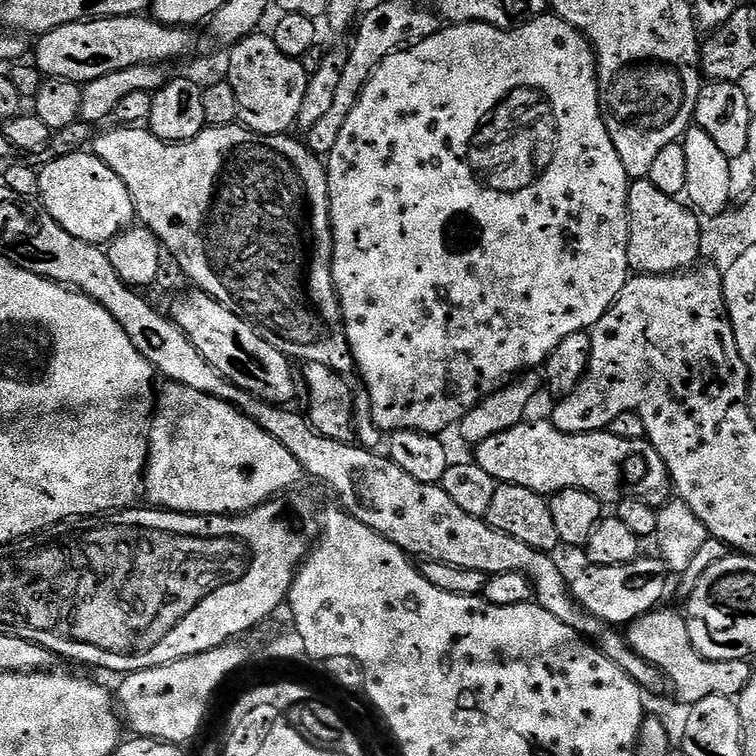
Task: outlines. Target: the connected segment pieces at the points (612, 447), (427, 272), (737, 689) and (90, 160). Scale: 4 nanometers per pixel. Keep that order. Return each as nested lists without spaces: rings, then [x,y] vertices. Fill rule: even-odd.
[[[547,419],[528,423],[518,423],[510,430],[494,434],[494,438],[486,438],[475,445],[475,464],[482,466],[482,470],[499,483],[526,486],[545,498],[554,492],[577,488],[588,490],[601,502],[638,498],[653,506],[663,506],[669,501],[668,468],[647,439],[618,438],[611,430],[595,435],[566,434],[559,432]]]
[[[545,14],[545,15],[543,15],[543,16],[540,16],[540,17],[538,17],[538,19],[537,19],[537,20],[531,20],[531,22],[529,22],[529,24],[521,24],[521,25],[519,25],[519,26],[517,26],[517,27],[515,27],[515,28],[509,28],[509,29],[506,29],[506,28],[495,28],[495,27],[494,27],[494,26],[493,26],[493,24],[478,24],[478,23],[475,23],[475,22],[473,22],[473,23],[471,23],[471,24],[452,24],[452,25],[451,25],[451,26],[444,26],[444,27],[441,27],[441,29],[440,29],[440,31],[438,31],[438,32],[436,32],[436,33],[434,33],[434,34],[433,34],[433,36],[431,36],[431,37],[430,37],[430,38],[426,38],[426,39],[425,39],[425,40],[422,40],[422,39],[421,39],[421,40],[418,40],[418,41],[415,41],[415,43],[413,43],[413,44],[412,44],[412,45],[411,45],[411,46],[405,46],[405,47],[403,47],[403,48],[401,48],[401,49],[400,49],[400,51],[399,51],[399,52],[394,52],[394,53],[392,53],[392,55],[391,55],[391,56],[388,56],[388,57],[386,57],[386,58],[385,58],[385,59],[384,59],[384,60],[383,60],[383,61],[382,61],[382,63],[381,63],[381,64],[380,64],[380,65],[379,65],[379,66],[378,66],[378,67],[377,67],[377,68],[376,68],[376,71],[375,71],[375,72],[374,72],[374,73],[373,73],[373,74],[372,74],[372,76],[371,76],[371,77],[370,77],[370,78],[369,78],[369,80],[368,80],[368,81],[367,81],[367,82],[366,82],[366,84],[365,84],[365,86],[364,86],[364,89],[363,89],[363,90],[362,90],[362,91],[361,91],[361,92],[360,92],[360,96],[359,96],[359,97],[358,97],[358,98],[357,98],[357,102],[356,102],[356,104],[355,104],[355,106],[354,106],[354,107],[353,107],[353,109],[352,109],[352,110],[350,110],[350,114],[349,114],[349,118],[348,118],[348,119],[347,119],[347,120],[346,120],[346,124],[345,124],[345,125],[344,125],[344,126],[342,126],[342,134],[338,134],[338,143],[336,143],[336,144],[335,144],[335,146],[334,146],[334,150],[333,150],[333,151],[332,151],[332,152],[330,152],[330,153],[328,153],[328,155],[327,155],[327,157],[326,157],[326,167],[327,167],[327,170],[328,170],[328,189],[329,189],[329,190],[330,190],[330,210],[331,210],[331,211],[332,211],[332,278],[331,278],[331,283],[332,283],[332,284],[333,284],[333,285],[334,285],[334,288],[335,288],[335,291],[336,291],[336,292],[337,292],[337,293],[338,293],[338,303],[339,303],[339,305],[340,305],[340,312],[341,312],[341,314],[343,314],[343,315],[344,315],[344,329],[345,329],[345,330],[346,330],[346,336],[347,336],[347,338],[348,338],[348,341],[349,341],[349,342],[350,342],[350,344],[351,344],[351,350],[352,350],[352,356],[353,356],[353,357],[354,357],[354,358],[355,358],[355,360],[356,360],[356,368],[357,368],[357,369],[358,369],[358,373],[359,373],[359,372],[360,372],[360,376],[361,376],[361,378],[362,378],[362,379],[364,379],[364,384],[365,384],[365,386],[366,386],[366,387],[368,387],[368,396],[369,396],[369,398],[370,398],[370,399],[372,399],[372,420],[373,420],[373,422],[374,422],[374,423],[376,423],[376,424],[377,424],[377,426],[378,426],[378,427],[380,427],[380,428],[385,428],[385,430],[386,430],[386,431],[385,431],[385,433],[388,433],[388,434],[391,434],[391,433],[393,433],[393,432],[401,432],[401,431],[402,431],[402,430],[414,430],[414,431],[415,431],[415,432],[430,432],[430,433],[433,433],[433,434],[444,434],[444,431],[446,431],[446,430],[447,430],[447,428],[448,428],[448,427],[450,427],[450,426],[451,426],[451,424],[452,424],[452,427],[453,427],[453,426],[456,426],[456,425],[459,425],[459,422],[460,422],[460,419],[461,419],[461,418],[462,418],[462,417],[464,417],[464,415],[466,415],[466,414],[467,414],[467,413],[468,413],[468,412],[469,412],[469,411],[470,411],[470,410],[474,410],[474,406],[478,406],[478,405],[479,405],[479,404],[481,404],[481,402],[482,402],[482,401],[483,401],[483,400],[484,400],[484,399],[486,399],[486,397],[488,397],[488,396],[492,396],[492,395],[494,395],[494,394],[495,394],[495,392],[498,392],[498,391],[500,391],[500,389],[501,389],[501,388],[503,388],[503,387],[504,387],[504,385],[505,385],[505,384],[507,384],[507,383],[509,383],[509,380],[510,380],[510,378],[515,378],[515,377],[517,377],[517,376],[519,376],[519,375],[521,375],[521,374],[523,374],[523,373],[525,373],[525,372],[527,372],[527,371],[529,371],[529,370],[536,370],[536,369],[539,369],[539,368],[540,368],[540,367],[541,367],[541,365],[543,365],[543,364],[544,364],[544,363],[545,363],[545,361],[547,361],[547,359],[548,359],[548,357],[549,357],[549,356],[551,356],[551,355],[552,355],[552,351],[553,351],[553,350],[554,350],[554,349],[555,349],[555,348],[557,348],[557,346],[558,346],[558,345],[560,345],[560,343],[561,343],[561,342],[562,342],[562,338],[570,338],[570,334],[578,334],[578,333],[579,333],[579,332],[588,332],[588,331],[589,331],[589,330],[591,330],[591,329],[592,329],[592,328],[593,328],[593,326],[595,326],[595,324],[597,324],[597,323],[598,323],[598,321],[600,321],[600,320],[601,320],[601,319],[602,319],[602,317],[603,317],[603,316],[605,316],[605,315],[606,315],[606,313],[608,313],[608,312],[609,312],[609,311],[610,311],[610,310],[611,310],[611,308],[612,308],[612,306],[613,306],[613,304],[615,304],[615,302],[616,302],[616,299],[617,299],[617,298],[618,298],[618,294],[619,294],[619,293],[620,293],[620,291],[621,291],[621,290],[622,290],[622,286],[623,286],[623,285],[624,285],[624,284],[625,284],[625,283],[626,283],[626,282],[627,282],[627,280],[629,280],[629,279],[630,279],[630,269],[629,269],[629,267],[628,267],[628,189],[629,189],[629,187],[630,187],[630,178],[629,178],[629,177],[628,177],[628,175],[627,175],[627,174],[626,174],[626,166],[622,166],[622,158],[618,158],[618,150],[614,150],[614,142],[610,142],[610,134],[609,134],[609,133],[608,133],[608,131],[607,131],[607,130],[606,130],[606,122],[605,122],[605,121],[604,121],[604,116],[603,116],[603,115],[602,115],[602,114],[601,114],[601,113],[600,113],[600,81],[599,81],[599,80],[597,80],[597,79],[596,79],[596,54],[595,54],[595,52],[593,52],[593,50],[592,50],[592,44],[591,44],[591,42],[590,42],[590,41],[589,41],[589,40],[588,40],[588,39],[587,39],[587,38],[585,38],[585,37],[584,37],[584,33],[583,33],[583,32],[580,32],[580,31],[578,31],[578,30],[577,30],[577,29],[576,29],[576,25],[575,25],[575,23],[572,23],[572,22],[569,22],[569,21],[567,21],[567,20],[563,20],[563,18],[562,18],[562,17],[561,17],[561,16],[558,16],[558,15],[555,15],[555,14]]]
[[[657,606],[646,615],[640,616],[627,625],[628,644],[650,666],[658,666],[665,681],[670,685],[670,692],[684,703],[691,706],[702,702],[702,698],[711,696],[730,696],[738,698],[746,690],[746,682],[754,674],[754,668],[748,660],[711,660],[703,656],[690,642],[690,630],[683,611],[675,612],[672,608]]]
[[[85,150],[69,156],[49,159],[45,168],[39,169],[40,195],[39,203],[52,215],[54,222],[74,234],[87,244],[107,245],[114,237],[127,232],[136,220],[136,207],[126,190],[126,182],[106,166],[91,151]]]

